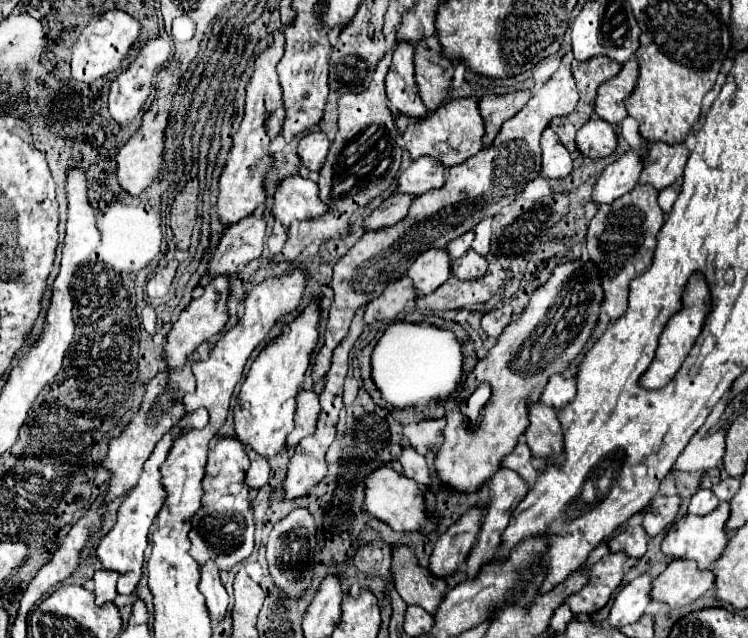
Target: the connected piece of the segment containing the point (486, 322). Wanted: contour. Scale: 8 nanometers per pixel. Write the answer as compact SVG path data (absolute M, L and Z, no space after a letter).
M504 305L500 309L492 309L482 317L482 329L486 331L488 337L498 339L498 335L504 331L504 327L510 323L512 319L512 307Z

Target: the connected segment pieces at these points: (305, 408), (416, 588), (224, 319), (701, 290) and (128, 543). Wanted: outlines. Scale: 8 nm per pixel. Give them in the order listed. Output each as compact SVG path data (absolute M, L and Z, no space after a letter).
M300 391L298 395L298 407L296 407L296 427L294 431L288 435L288 449L294 449L296 443L300 443L300 439L312 435L312 431L316 431L316 419L320 415L320 403L318 403L318 395L314 391Z
M394 547L392 569L396 575L396 591L408 605L420 605L430 615L436 613L438 603L444 599L448 585L444 579L436 579L428 569L418 567L414 551L410 547Z
M218 275L212 279L206 287L204 293L198 299L192 299L192 303L180 313L178 321L172 325L168 333L168 343L166 343L166 367L168 369L180 369L188 355L204 341L210 337L218 335L224 325L228 323L228 297L230 297L230 277L228 275Z
M700 271L696 275L692 275L692 279L688 279L686 289L684 289L684 299L682 299L682 307L676 315L672 315L672 319L668 319L660 341L658 341L658 349L656 349L656 357L650 363L648 371L640 377L640 387L654 391L660 387L666 387L672 381L672 375L676 375L676 371L680 371L684 359L688 357L688 351L692 349L692 343L696 343L696 339L700 337L700 331L704 327L704 319L708 317L708 307L710 307L710 291L708 291L708 281L700 275Z
M196 409L192 413L188 413L182 421L178 421L168 435L164 435L164 439L160 439L160 443L156 445L154 453L150 455L150 459L144 463L144 471L142 477L138 481L138 485L124 497L120 509L118 509L118 519L116 525L102 537L98 549L96 549L96 557L102 563L102 569L106 571L116 571L120 575L118 579L118 593L120 595L132 595L140 577L142 577L142 565L144 565L144 551L148 545L148 533L150 533L150 525L154 521L154 517L158 515L164 499L166 499L166 491L164 485L160 485L160 467L164 463L164 459L168 457L168 451L172 449L172 443L176 437L180 437L184 431L190 429L200 429L206 427L208 423L208 411L204 409Z

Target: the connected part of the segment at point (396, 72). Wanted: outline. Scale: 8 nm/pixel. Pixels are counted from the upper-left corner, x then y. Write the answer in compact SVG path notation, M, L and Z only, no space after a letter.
M410 43L398 45L398 49L394 51L390 71L386 75L386 93L390 103L402 115L420 121L426 119L430 111L422 103L420 91L416 91L416 77L412 75L412 55L414 55L414 47Z

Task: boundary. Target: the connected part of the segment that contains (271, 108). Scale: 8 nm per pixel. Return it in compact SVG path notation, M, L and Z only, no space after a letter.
M274 33L274 43L256 59L254 75L246 89L246 115L238 133L234 135L234 145L228 153L224 171L220 175L218 187L218 217L224 223L236 223L242 217L248 217L258 207L266 203L266 175L274 169L274 157L270 153L270 137L266 133L266 119L282 105L280 79L276 75L276 65L284 53L284 33Z

